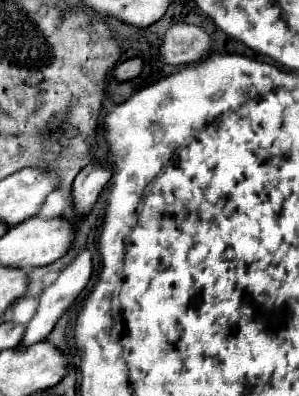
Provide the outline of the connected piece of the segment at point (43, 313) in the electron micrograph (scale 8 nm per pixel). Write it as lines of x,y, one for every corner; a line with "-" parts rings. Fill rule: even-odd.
83,250
51,284
43,290
39,298
39,308
31,322
27,324
23,344
31,346
35,342
41,342
49,336
49,332
55,328
57,320
65,314
65,310
77,300
81,290
87,286
93,272
91,254
89,250

